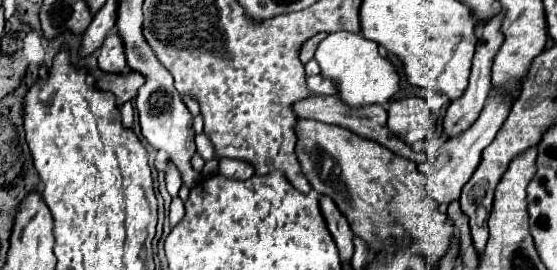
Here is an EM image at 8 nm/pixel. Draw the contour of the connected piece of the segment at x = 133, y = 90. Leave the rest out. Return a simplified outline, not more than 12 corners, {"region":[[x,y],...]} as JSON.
{"region":[[138,71],[106,73],[96,87],[112,91],[118,105],[138,95],[146,81]]}

